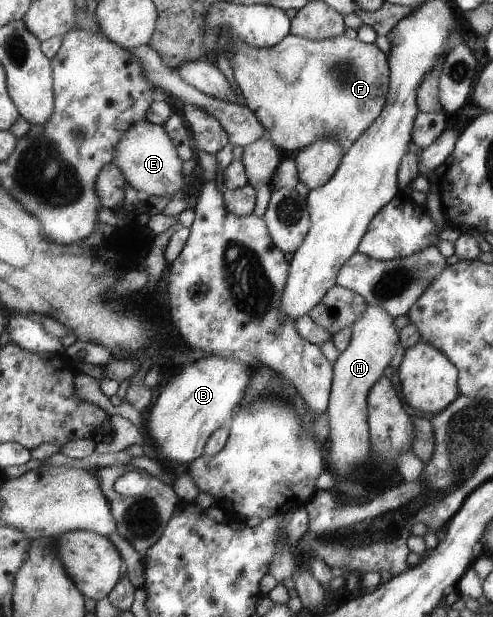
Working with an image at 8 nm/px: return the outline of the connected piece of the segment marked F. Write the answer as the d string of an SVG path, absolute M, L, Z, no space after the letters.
M216 32L216 44L220 47L221 45L230 44L235 50L234 56L229 59L230 66L234 71L236 84L238 85L238 88L240 88L244 100L248 103L247 107L256 115L256 118L260 120L260 124L264 126L268 139L272 141L281 152L300 152L301 150L308 148L316 138L330 138L330 136L334 136L342 146L348 148L362 136L362 133L364 133L378 117L381 116L382 110L385 110L390 89L389 57L376 46L375 42L368 44L360 42L357 38L348 38L346 35L313 41L294 34L288 34L282 42L278 42L278 44L272 46L272 48L252 48L252 46L248 46L246 42L236 40L236 38L232 38L232 36L226 38L227 35L225 35L225 41L223 41L222 35L225 35L225 32Z

